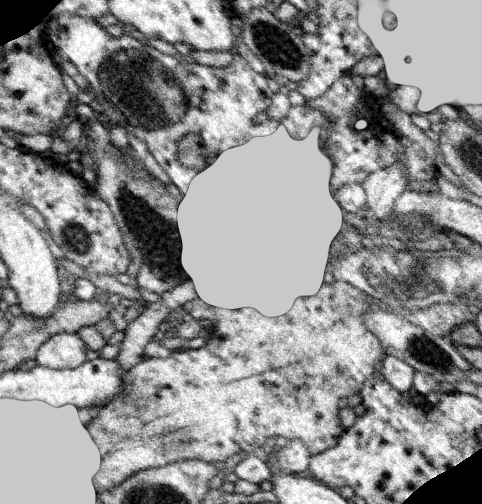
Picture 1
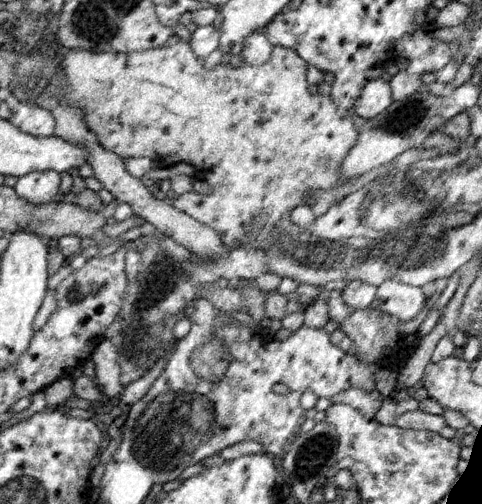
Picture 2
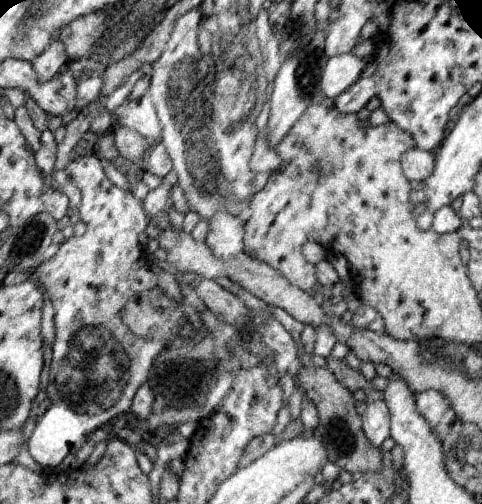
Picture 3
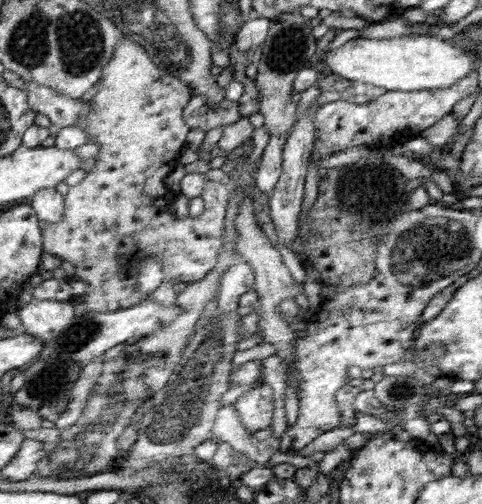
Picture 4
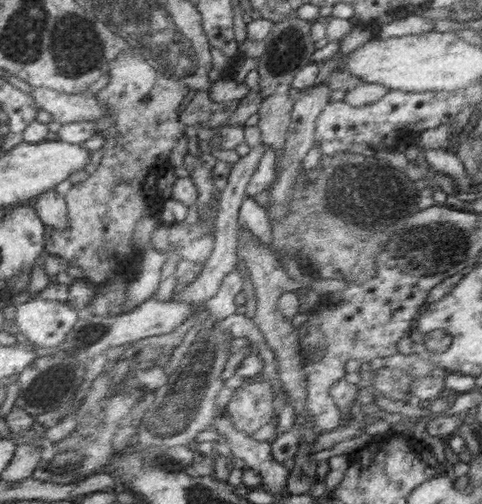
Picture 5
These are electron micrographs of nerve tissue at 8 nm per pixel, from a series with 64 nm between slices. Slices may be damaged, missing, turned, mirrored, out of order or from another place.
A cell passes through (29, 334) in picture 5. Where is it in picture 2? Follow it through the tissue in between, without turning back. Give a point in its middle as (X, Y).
(376, 97)

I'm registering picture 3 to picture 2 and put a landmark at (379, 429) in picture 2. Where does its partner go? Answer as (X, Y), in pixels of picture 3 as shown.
(37, 170)

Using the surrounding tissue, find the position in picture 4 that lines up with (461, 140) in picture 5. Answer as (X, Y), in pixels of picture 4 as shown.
(456, 137)

